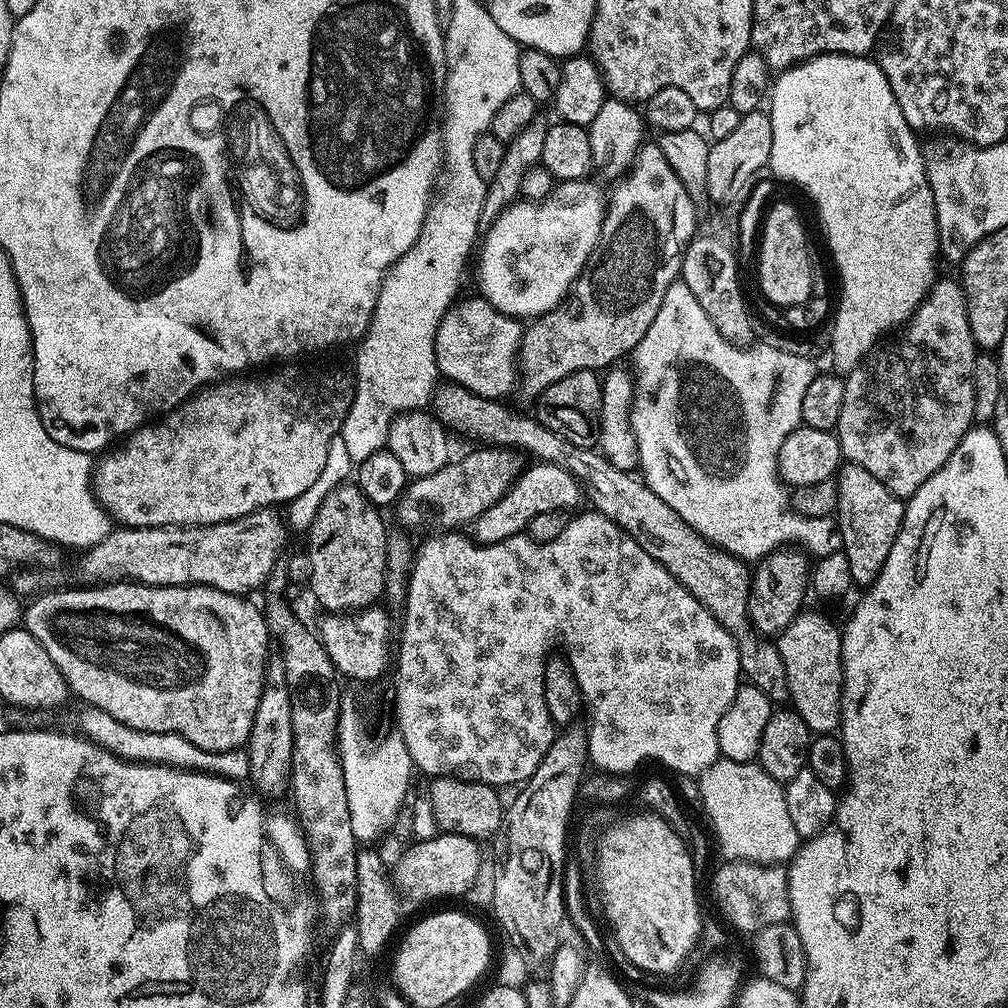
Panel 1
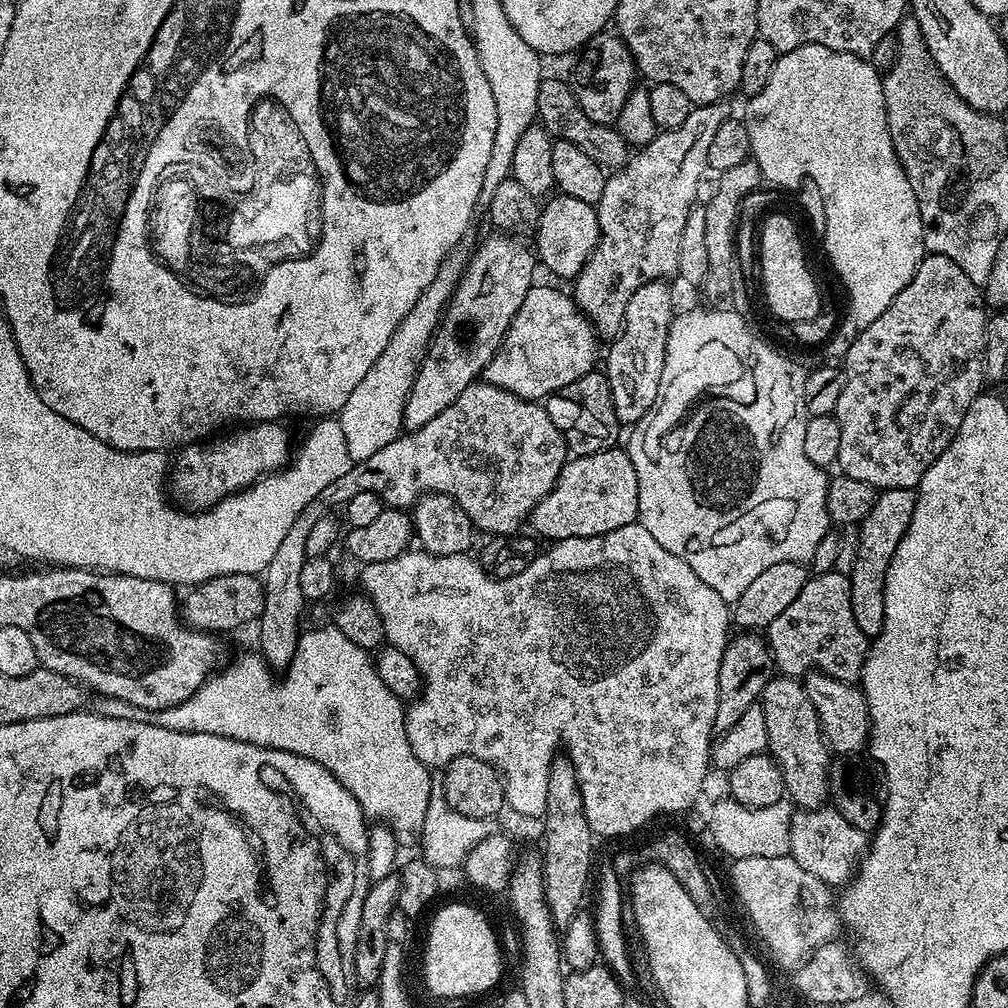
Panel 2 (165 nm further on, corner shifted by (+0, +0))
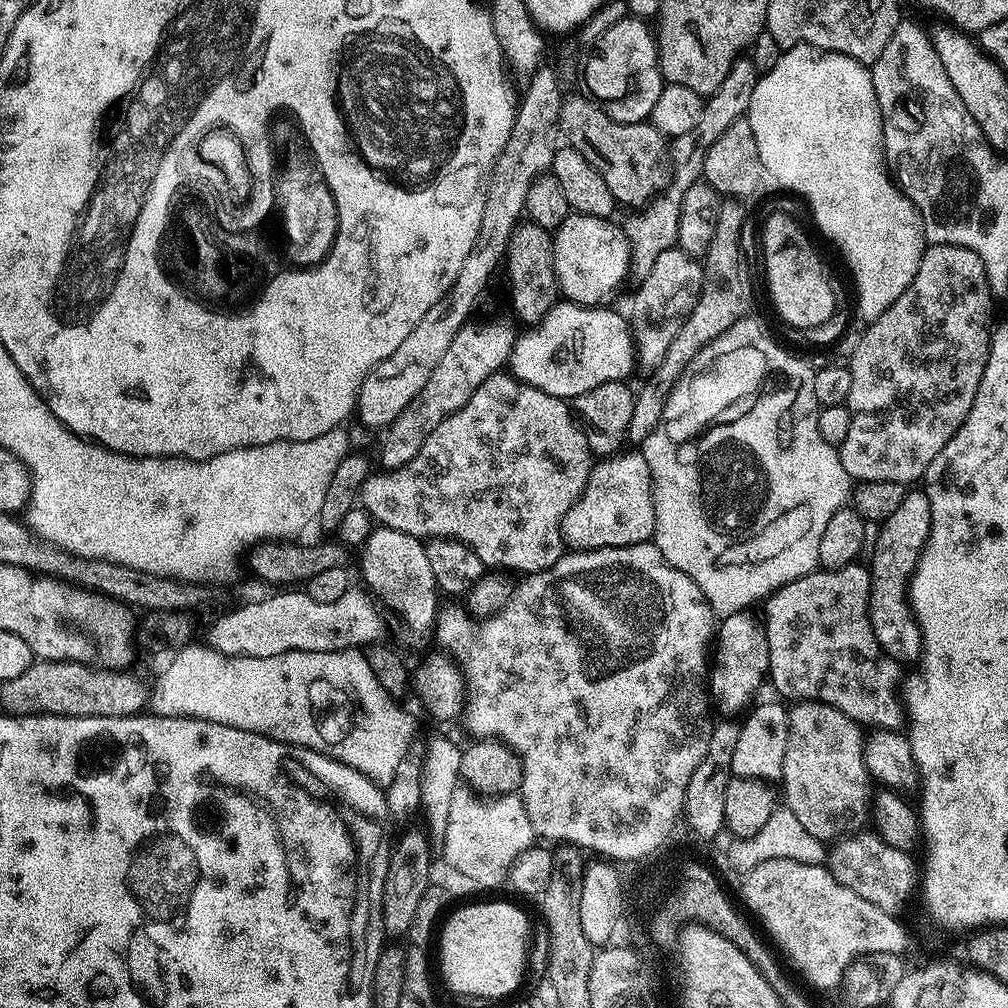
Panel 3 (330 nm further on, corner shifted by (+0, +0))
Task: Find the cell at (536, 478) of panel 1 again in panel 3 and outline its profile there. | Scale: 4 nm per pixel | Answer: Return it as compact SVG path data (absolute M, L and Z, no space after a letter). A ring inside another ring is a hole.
M628 450L623 454L613 454L593 463L592 473L578 502L562 520L564 543L569 549L581 552L594 552L599 548L626 548L631 544L647 544L656 531L654 516L654 494L652 493L652 474L646 466L643 451Z

